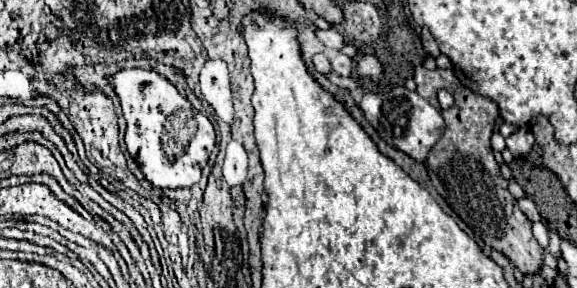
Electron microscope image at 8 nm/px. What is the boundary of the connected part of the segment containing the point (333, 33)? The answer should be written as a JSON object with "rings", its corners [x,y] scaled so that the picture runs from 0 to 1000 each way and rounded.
{"rings":[[[568,101],[568,108],[551,108],[551,135],[565,156],[565,163],[572,163],[572,170],[582,170],[582,177],[589,177],[596,156],[600,156],[600,142],[596,142],[596,128],[582,108],[582,101]]]}

